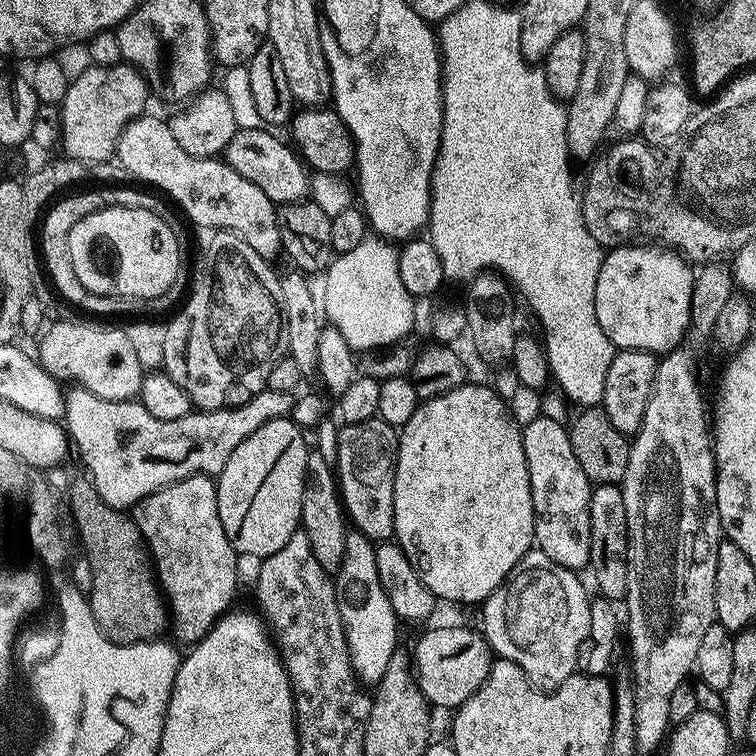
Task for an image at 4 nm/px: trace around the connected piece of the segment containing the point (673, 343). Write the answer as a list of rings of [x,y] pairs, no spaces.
[[[628,242],[613,247],[611,251],[605,255],[602,270],[598,270],[598,286],[594,286],[594,314],[598,314],[598,326],[602,326],[602,334],[610,338],[613,349],[637,348],[643,352],[663,354],[685,343],[692,309],[693,265],[679,252],[656,242]]]

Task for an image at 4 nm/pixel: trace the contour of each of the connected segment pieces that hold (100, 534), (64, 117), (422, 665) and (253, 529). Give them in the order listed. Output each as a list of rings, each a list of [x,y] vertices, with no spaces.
[[[73,479],[66,492],[66,502],[70,507],[70,516],[74,528],[80,531],[80,540],[84,543],[83,555],[90,562],[90,570],[94,576],[93,589],[87,595],[88,605],[94,614],[94,622],[98,622],[100,631],[115,644],[141,644],[144,640],[155,640],[160,632],[169,627],[170,612],[166,607],[166,597],[161,589],[148,545],[144,543],[135,519],[127,511],[111,508],[102,502],[98,490],[91,479]]]
[[[111,64],[105,68],[88,66],[85,72],[71,77],[66,98],[59,105],[60,139],[63,155],[89,166],[103,165],[116,154],[116,143],[124,127],[145,115],[150,89],[144,76],[130,64]]]
[[[432,628],[416,640],[410,659],[416,684],[433,709],[455,710],[486,682],[492,669],[494,653],[487,640],[472,628]]]
[[[291,418],[271,420],[266,426],[258,426],[246,442],[234,449],[234,454],[226,458],[226,466],[221,470],[216,486],[218,498],[218,518],[222,518],[222,530],[230,538],[230,546],[241,557],[263,558],[282,550],[286,542],[301,527],[302,490],[308,478],[308,453],[310,444],[304,441],[305,429]]]

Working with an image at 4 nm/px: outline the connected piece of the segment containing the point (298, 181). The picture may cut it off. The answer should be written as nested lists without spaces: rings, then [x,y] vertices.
[[[267,127],[239,129],[224,149],[223,159],[231,168],[238,170],[242,178],[254,182],[254,186],[258,186],[258,190],[262,190],[262,194],[266,194],[273,204],[301,203],[309,195],[309,169],[294,151],[293,145],[288,142],[283,144],[272,132],[275,131]]]

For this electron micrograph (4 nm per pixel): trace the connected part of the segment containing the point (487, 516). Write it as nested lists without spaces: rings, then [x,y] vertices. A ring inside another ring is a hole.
[[[466,382],[454,390],[450,390],[441,396],[435,396],[420,403],[414,410],[410,422],[399,429],[400,445],[398,446],[398,458],[396,459],[396,473],[394,474],[394,540],[399,544],[406,558],[415,566],[420,580],[429,590],[436,595],[437,601],[453,600],[456,604],[483,605],[488,595],[514,570],[516,563],[520,561],[533,547],[536,531],[534,522],[534,502],[530,490],[530,474],[526,466],[526,454],[522,446],[521,421],[512,417],[509,401],[502,399],[496,393],[495,387],[484,384],[472,384]]]

